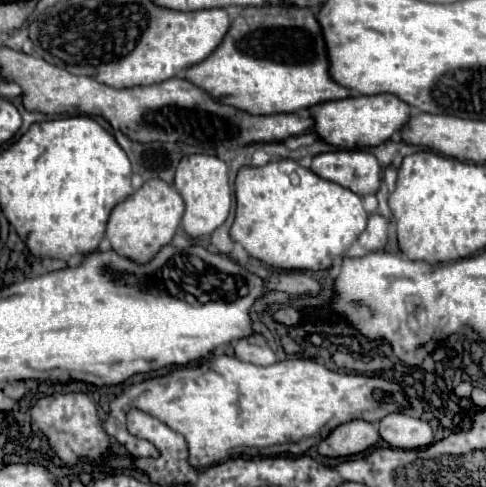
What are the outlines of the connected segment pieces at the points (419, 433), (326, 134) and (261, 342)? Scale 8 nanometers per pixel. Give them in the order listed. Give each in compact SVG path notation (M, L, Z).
M390 413L378 423L380 437L390 445L398 449L420 449L434 441L432 427L418 419L410 417L406 413Z
M358 95L358 97L348 97L340 101L328 101L314 105L310 109L310 115L314 117L314 131L330 145L340 147L340 149L366 149L366 147L376 147L382 145L392 137L394 131L400 131L410 115L412 107L398 99L396 95Z
M252 333L248 337L242 337L234 345L234 353L240 361L254 363L254 365L272 365L276 363L276 353L270 349L268 341L260 333Z

